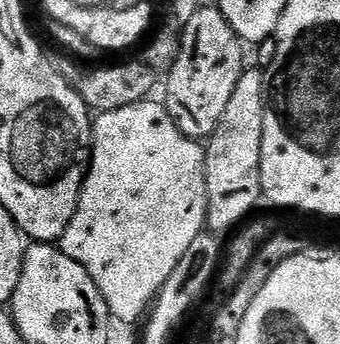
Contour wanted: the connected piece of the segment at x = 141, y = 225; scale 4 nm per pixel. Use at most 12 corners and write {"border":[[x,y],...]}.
{"border":[[161,101],[101,112],[60,248],[141,323],[207,229]]}

